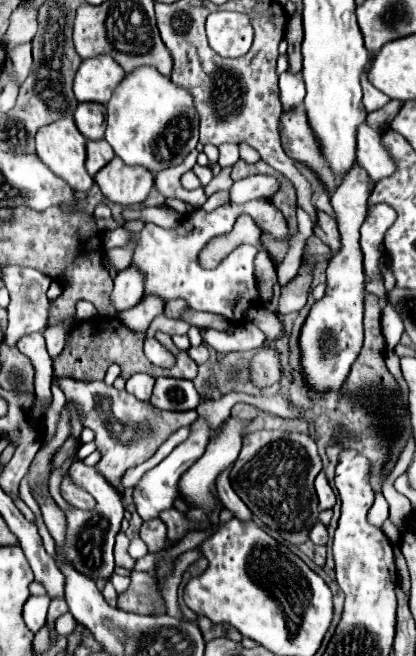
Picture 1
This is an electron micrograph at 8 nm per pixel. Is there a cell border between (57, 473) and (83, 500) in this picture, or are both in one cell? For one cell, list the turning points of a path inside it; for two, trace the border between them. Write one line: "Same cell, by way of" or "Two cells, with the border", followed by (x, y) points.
Two cells, with the border (69, 471), (63, 477), (60, 484), (60, 492), (62, 493), (62, 498), (70, 503), (72, 508)

